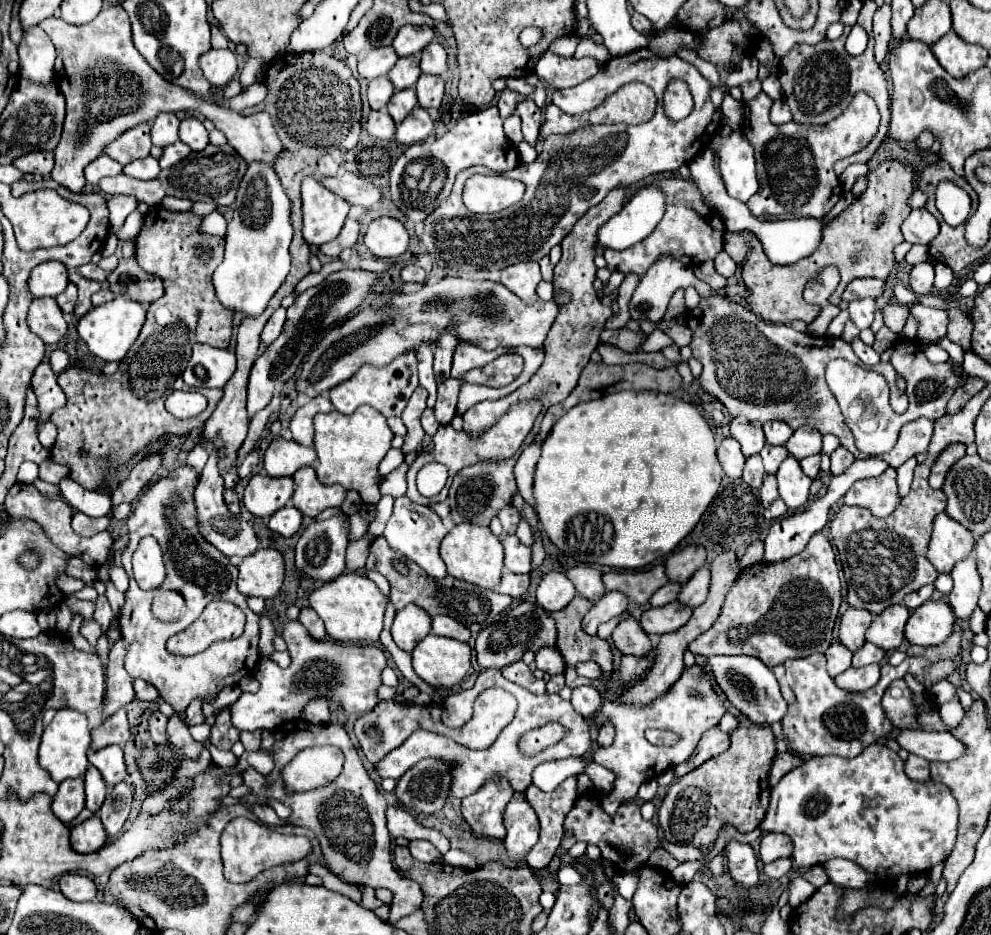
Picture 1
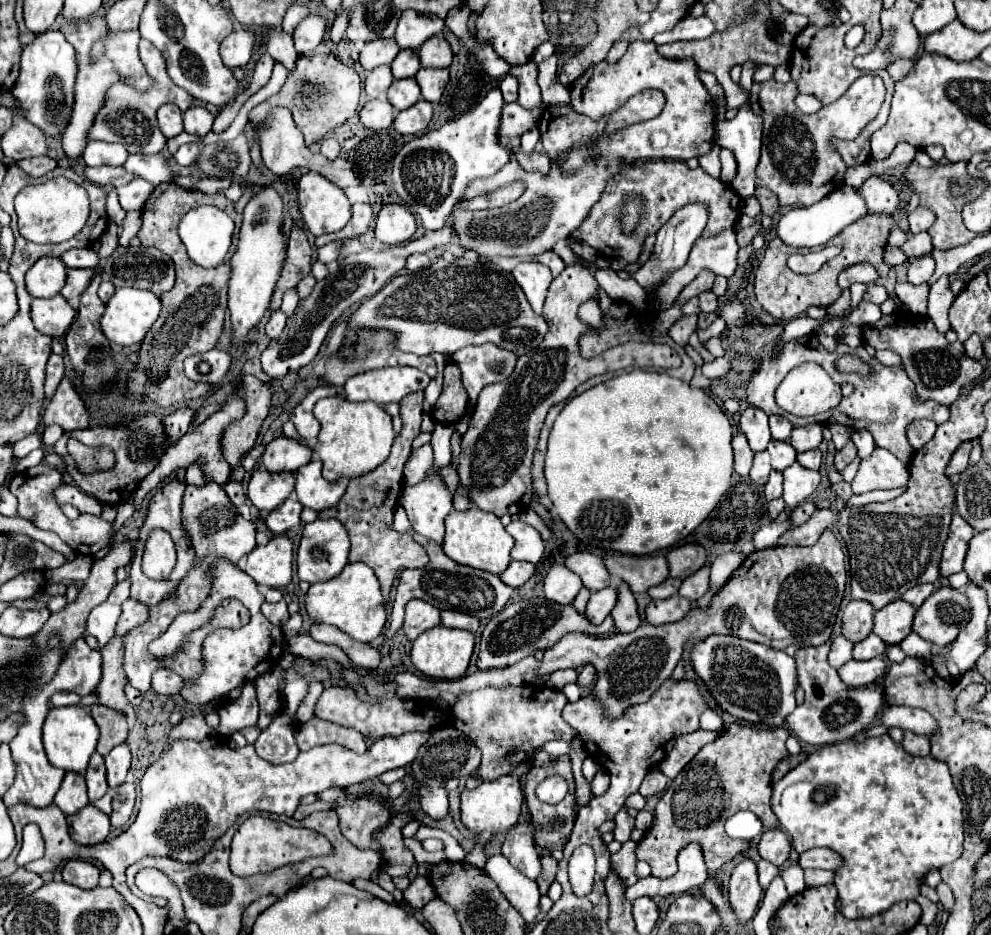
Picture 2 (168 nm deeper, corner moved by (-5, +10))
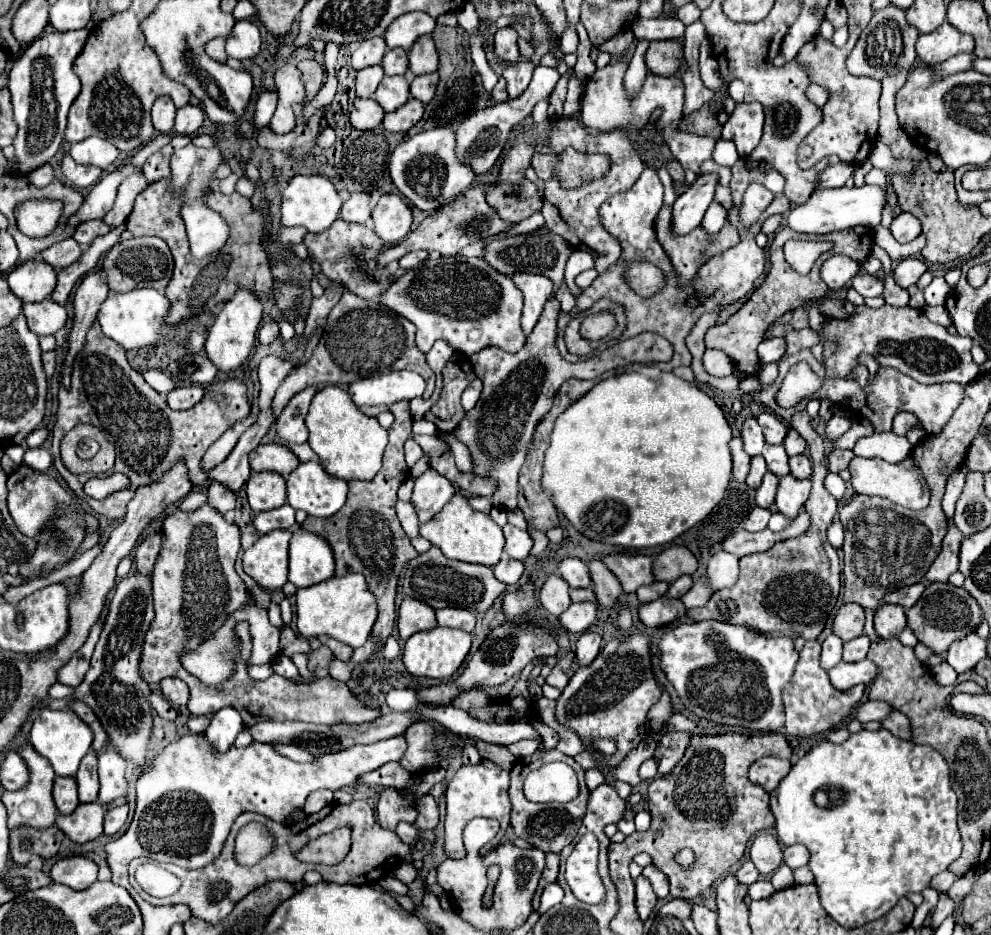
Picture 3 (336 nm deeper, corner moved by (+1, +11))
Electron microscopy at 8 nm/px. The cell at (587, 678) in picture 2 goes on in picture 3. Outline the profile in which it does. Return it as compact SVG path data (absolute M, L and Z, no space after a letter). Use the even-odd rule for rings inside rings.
M584 632L576 642L576 660L578 666L588 666L598 656L602 646L602 638L596 632Z

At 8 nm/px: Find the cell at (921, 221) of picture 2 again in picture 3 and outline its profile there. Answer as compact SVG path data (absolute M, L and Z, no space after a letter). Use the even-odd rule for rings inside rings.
M902 212L890 224L890 232L898 242L910 242L920 234L920 222L918 222L916 216L912 216L908 212Z

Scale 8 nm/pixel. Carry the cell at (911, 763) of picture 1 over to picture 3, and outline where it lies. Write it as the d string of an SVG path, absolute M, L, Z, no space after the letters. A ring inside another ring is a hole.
M892 710L882 722L880 722L886 730L890 730L894 736L910 740L912 730L910 730L910 720L900 712L900 710Z

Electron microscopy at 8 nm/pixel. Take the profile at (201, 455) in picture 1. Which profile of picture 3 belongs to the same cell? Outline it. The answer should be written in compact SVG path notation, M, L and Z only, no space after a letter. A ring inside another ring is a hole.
M190 492L190 494L180 502L180 510L192 512L192 510L198 510L200 506L204 506L204 504L206 504L206 496L204 496L204 494L200 494L200 492Z

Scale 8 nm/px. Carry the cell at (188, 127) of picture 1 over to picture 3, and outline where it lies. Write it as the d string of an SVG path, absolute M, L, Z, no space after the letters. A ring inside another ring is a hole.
M186 104L184 108L178 108L176 112L176 124L174 124L174 132L178 134L186 134L186 136L192 136L200 130L204 122L204 112L200 106L192 106L192 104Z

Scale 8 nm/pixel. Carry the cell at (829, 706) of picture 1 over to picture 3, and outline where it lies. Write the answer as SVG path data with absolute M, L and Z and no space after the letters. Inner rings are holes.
M816 640L806 642L806 646L800 650L800 660L794 668L792 674L792 682L788 682L784 686L782 692L782 700L784 700L784 708L786 708L786 732L790 736L814 736L814 734L822 734L828 732L832 728L838 728L848 714L852 712L852 708L860 702L862 694L864 694L864 684L858 684L846 692L836 690L830 680L826 670L820 668L820 644Z

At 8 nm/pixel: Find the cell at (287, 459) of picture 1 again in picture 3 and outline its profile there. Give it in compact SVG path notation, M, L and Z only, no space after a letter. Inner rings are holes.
M262 444L250 454L250 468L254 472L278 472L284 478L298 466L296 454L282 444Z

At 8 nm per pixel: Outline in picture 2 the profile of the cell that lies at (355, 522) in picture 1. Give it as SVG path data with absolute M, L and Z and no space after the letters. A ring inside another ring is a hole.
M348 563L338 577L310 585L306 593L306 609L312 621L336 625L340 631L362 643L374 641L384 629L388 617L378 577L374 577L374 571L364 563Z

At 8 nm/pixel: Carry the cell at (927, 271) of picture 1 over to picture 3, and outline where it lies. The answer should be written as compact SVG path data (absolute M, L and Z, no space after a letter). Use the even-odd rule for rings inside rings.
M906 258L902 262L898 262L896 270L894 270L894 280L900 288L908 288L912 284L918 282L918 278L926 272L926 264L918 258Z

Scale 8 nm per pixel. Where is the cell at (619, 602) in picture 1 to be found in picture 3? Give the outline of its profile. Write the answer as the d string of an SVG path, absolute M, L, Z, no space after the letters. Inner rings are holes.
M592 602L570 604L570 608L558 616L558 622L564 630L580 634L596 620L596 606Z

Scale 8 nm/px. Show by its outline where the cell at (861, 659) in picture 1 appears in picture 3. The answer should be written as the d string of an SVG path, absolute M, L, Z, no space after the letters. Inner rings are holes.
M866 634L850 640L850 642L844 642L844 660L846 662L858 662L858 660L864 660L866 654L868 654L868 648L870 648L870 638Z

